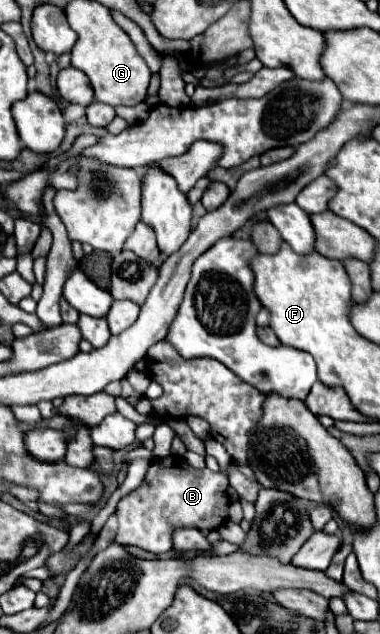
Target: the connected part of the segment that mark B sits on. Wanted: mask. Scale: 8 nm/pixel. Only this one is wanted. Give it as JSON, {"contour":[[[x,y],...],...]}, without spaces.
{"contour":[[[177,455],[157,459],[151,463],[143,483],[119,501],[119,531],[115,541],[121,545],[135,545],[151,553],[165,553],[173,547],[173,527],[197,527],[203,531],[213,531],[227,523],[231,503],[225,491],[227,485],[227,475],[223,471],[215,473],[207,467],[189,467],[189,463]]]}

